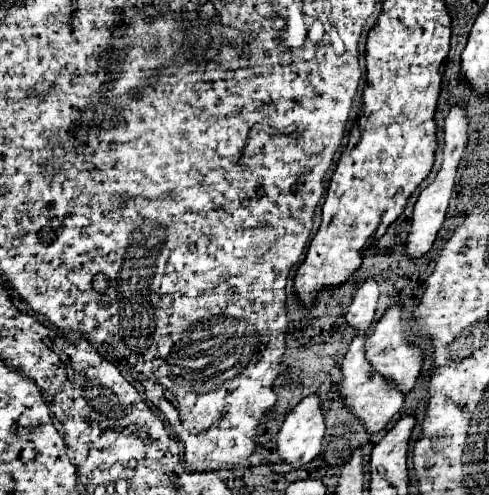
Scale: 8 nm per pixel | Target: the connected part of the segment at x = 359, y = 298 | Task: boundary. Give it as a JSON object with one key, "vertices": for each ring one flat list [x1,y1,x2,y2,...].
{"vertices":[[370,278,362,282,360,288,356,290,352,304,348,306,346,312,346,322,354,326,358,332,368,332,370,324,374,322,376,302,378,302,378,282]]}

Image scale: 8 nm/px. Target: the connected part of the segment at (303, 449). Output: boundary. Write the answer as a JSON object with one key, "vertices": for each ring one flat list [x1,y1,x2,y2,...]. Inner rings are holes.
{"vertices":[[312,392,286,414,276,440,280,458,292,468,302,468,318,456,324,432,326,424,322,404,318,394]]}

